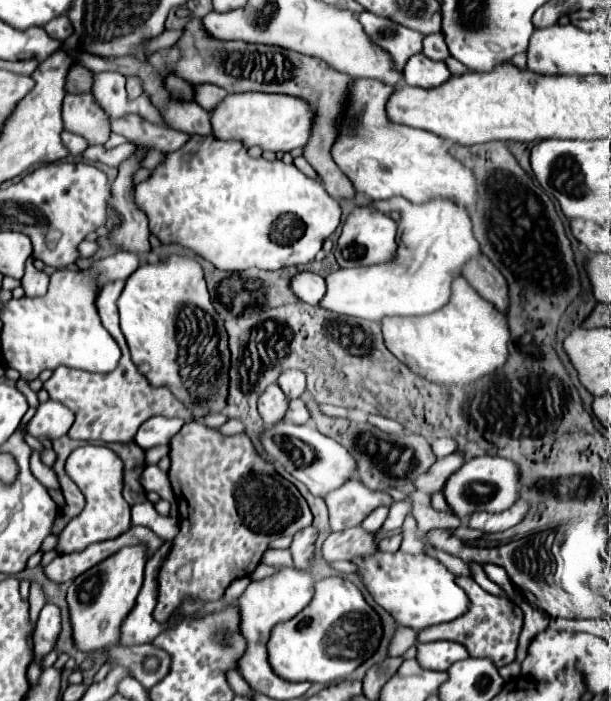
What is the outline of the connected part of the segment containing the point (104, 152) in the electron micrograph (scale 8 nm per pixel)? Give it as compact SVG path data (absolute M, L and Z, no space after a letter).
M129 142L117 148L105 148L105 146L93 146L93 160L105 162L109 166L119 166L125 158L129 158L135 152L135 146Z

